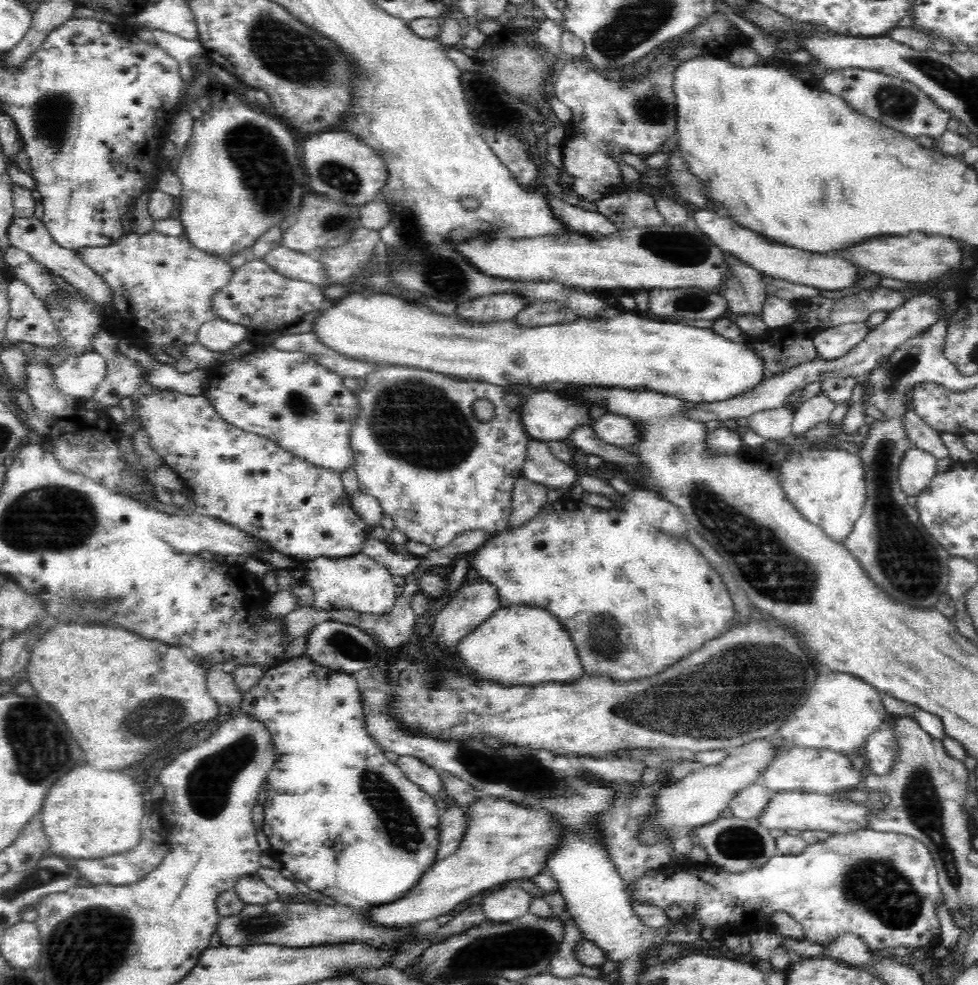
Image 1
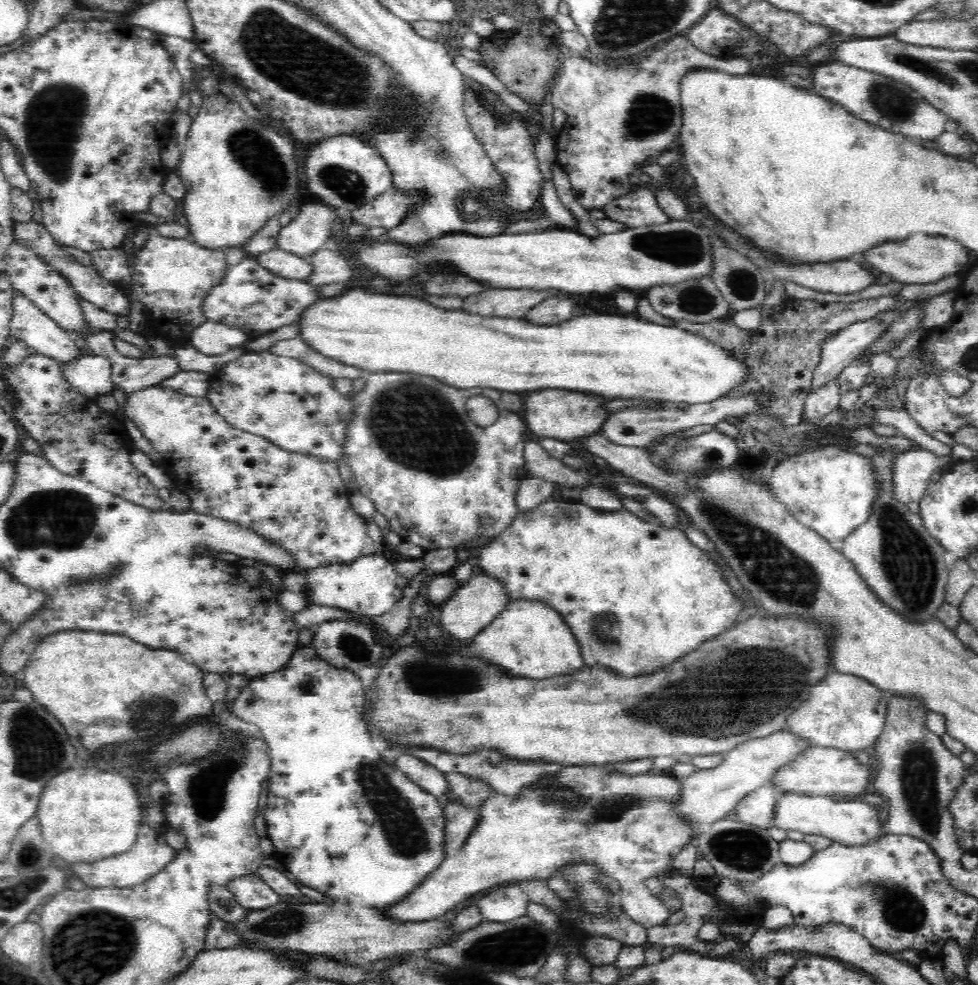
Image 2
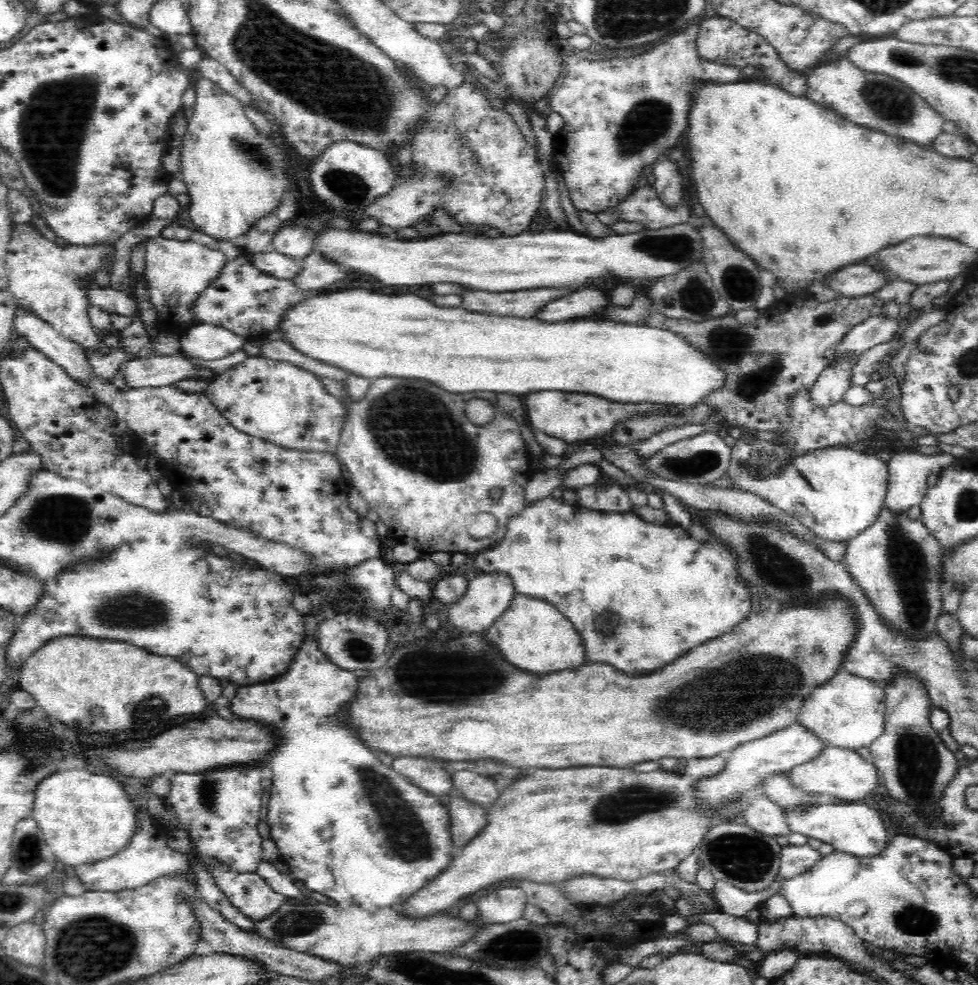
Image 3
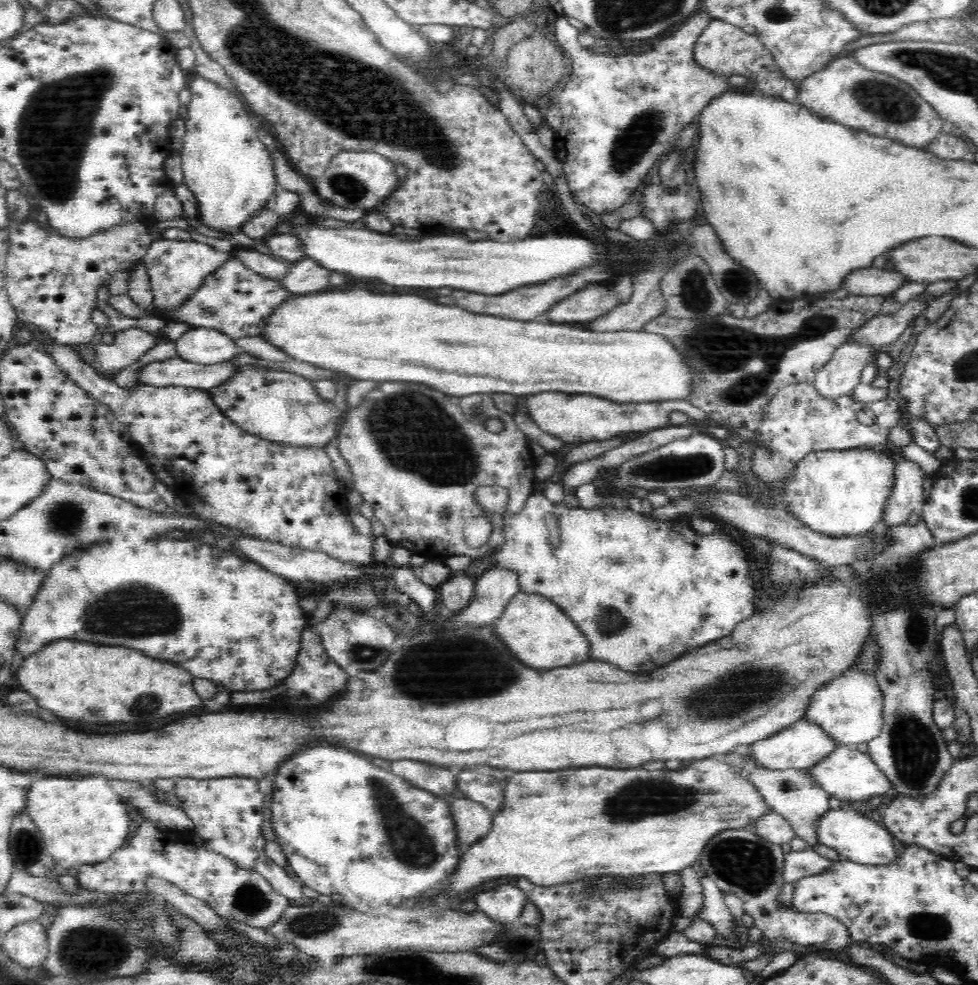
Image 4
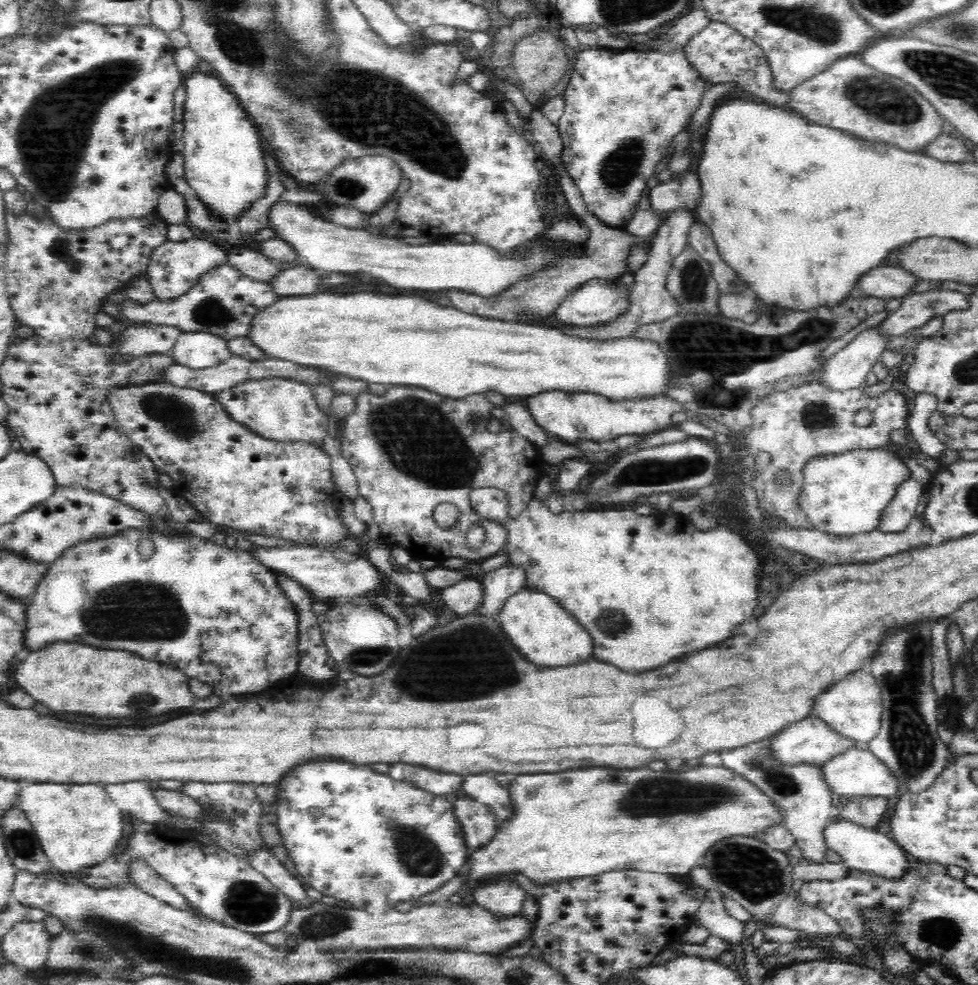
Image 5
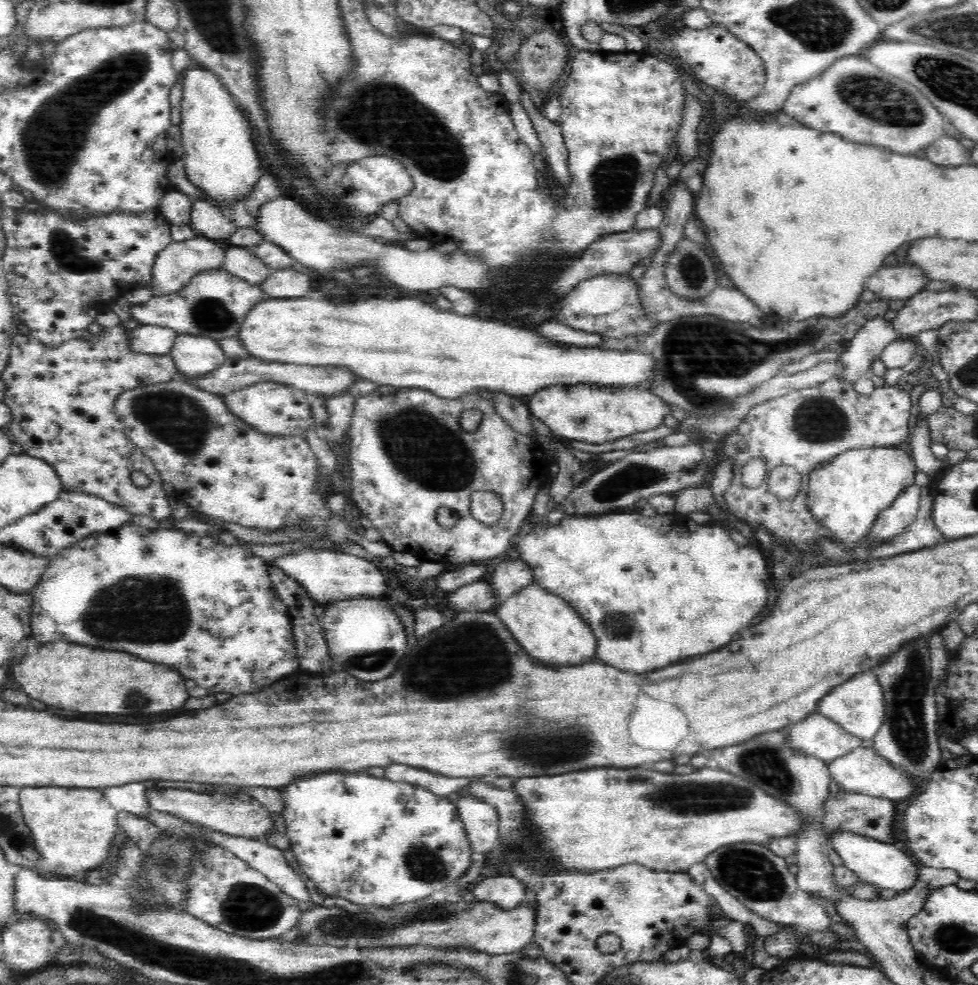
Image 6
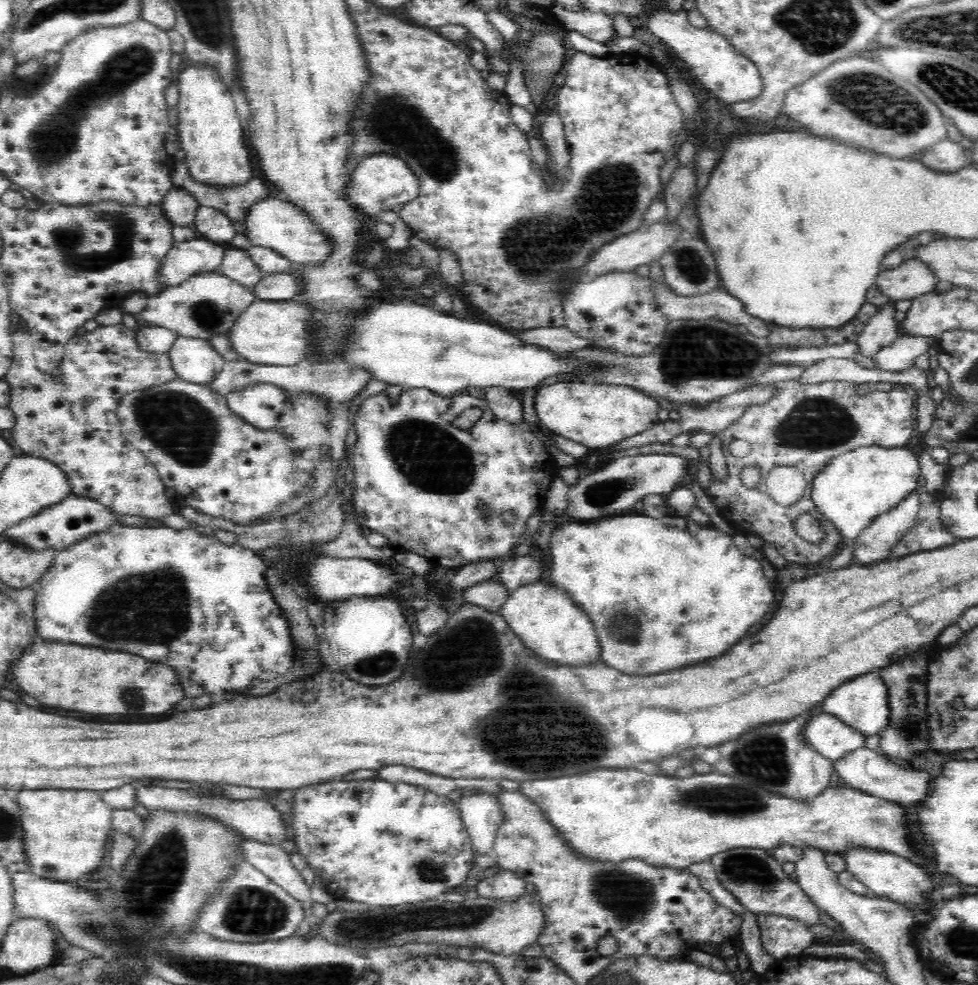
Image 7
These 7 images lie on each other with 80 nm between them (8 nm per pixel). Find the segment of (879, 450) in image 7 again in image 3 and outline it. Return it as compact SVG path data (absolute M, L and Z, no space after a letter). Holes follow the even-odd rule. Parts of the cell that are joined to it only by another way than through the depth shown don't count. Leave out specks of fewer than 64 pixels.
M746 437L738 439L732 449L734 456L730 459L728 476L734 481L734 488L756 494L764 498L770 504L791 514L799 520L808 530L824 540L838 542L856 537L862 530L868 529L877 520L881 506L884 505L886 494L889 489L889 463L882 462L873 454L857 452L850 448L826 448L826 450L814 450L810 454L794 458L790 465L782 468L778 474L765 477L764 480L750 476L745 468L750 456L751 449Z

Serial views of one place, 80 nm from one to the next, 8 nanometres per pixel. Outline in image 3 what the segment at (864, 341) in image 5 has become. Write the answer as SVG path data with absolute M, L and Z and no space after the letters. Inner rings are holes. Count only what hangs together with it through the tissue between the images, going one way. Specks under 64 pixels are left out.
M844 356L836 366L826 368L818 376L810 389L810 398L817 406L826 407L840 402L850 388L850 373L859 356Z

